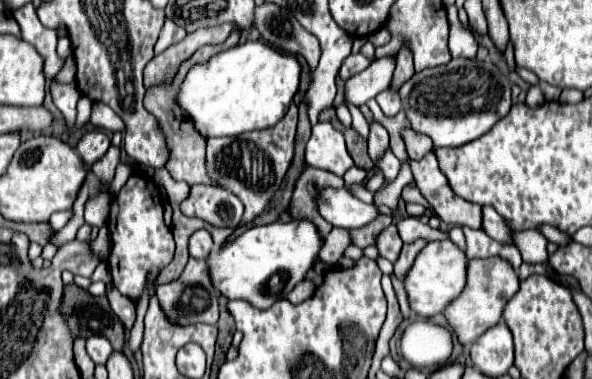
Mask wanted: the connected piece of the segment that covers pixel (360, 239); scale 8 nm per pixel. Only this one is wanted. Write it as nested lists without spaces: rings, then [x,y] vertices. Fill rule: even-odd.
[[[380,215],[380,219],[378,219],[376,223],[366,225],[366,227],[362,227],[362,229],[358,229],[358,231],[350,231],[350,233],[352,233],[354,243],[356,243],[358,247],[366,249],[366,247],[370,247],[370,245],[376,245],[378,235],[380,235],[380,233],[382,233],[386,227],[390,227],[392,223],[394,223],[394,221],[392,221],[392,217]]]

